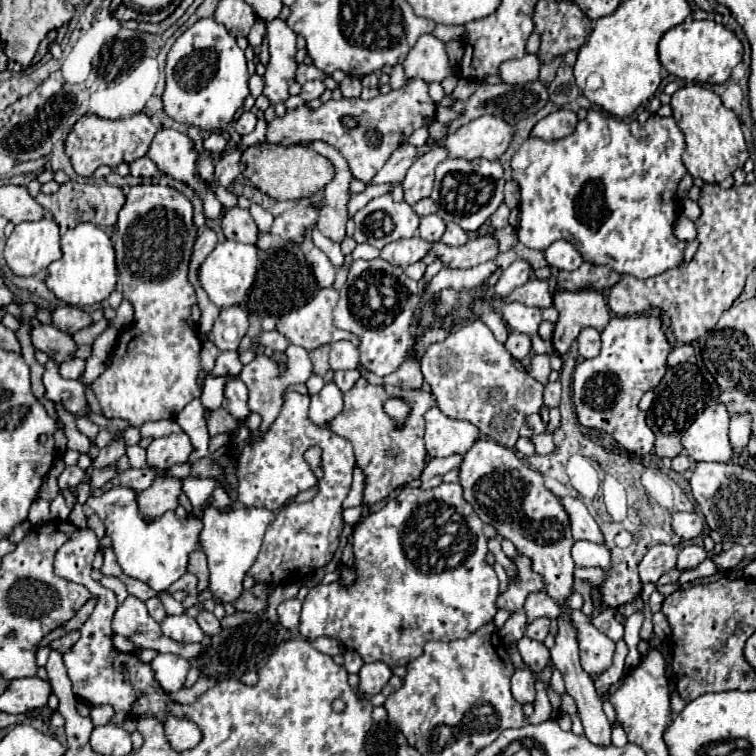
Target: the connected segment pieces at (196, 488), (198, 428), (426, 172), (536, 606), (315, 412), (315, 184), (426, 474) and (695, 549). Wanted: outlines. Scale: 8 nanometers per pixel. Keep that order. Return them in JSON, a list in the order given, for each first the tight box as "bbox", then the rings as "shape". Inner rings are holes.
[{"bbox":[183,478,215,518],"shape":[[[195,478],[183,480],[183,492],[187,494],[187,498],[193,504],[193,512],[191,512],[193,516],[197,516],[197,518],[203,516],[203,508],[207,504],[213,488],[215,488],[215,480],[195,480]]]},{"bbox":[177,400,209,462],"shape":[[[193,400],[177,416],[177,424],[183,428],[183,432],[191,438],[191,444],[193,444],[193,452],[189,454],[191,462],[199,460],[203,456],[209,456],[209,450],[207,450],[209,434],[207,434],[207,424],[205,424],[205,418],[203,418],[203,410],[205,410],[203,404],[199,400]]]},{"bbox":[401,148,447,204],"shape":[[[435,148],[431,152],[427,152],[425,156],[421,156],[405,174],[401,188],[405,192],[405,202],[407,204],[415,204],[421,198],[431,196],[431,188],[433,188],[433,180],[435,180],[435,166],[439,162],[443,162],[447,158],[447,152],[443,152],[443,148]]]},{"bbox":[525,592,563,624],"shape":[[[535,592],[527,598],[525,602],[525,614],[527,614],[527,624],[537,618],[537,616],[543,616],[543,614],[559,614],[563,612],[563,608],[553,600],[549,598],[547,594],[543,592]]]},{"bbox":[309,382,343,428],"shape":[[[329,382],[319,394],[311,396],[309,418],[319,428],[327,428],[329,422],[341,412],[341,408],[343,408],[343,392],[333,382]]]},{"bbox":[243,144,335,200],"shape":[[[255,144],[243,150],[243,162],[245,162],[245,178],[251,180],[255,188],[269,194],[275,200],[299,200],[309,198],[315,192],[323,190],[335,176],[335,168],[329,158],[317,154],[309,146],[293,144],[293,146],[281,146],[281,144]]]},{"bbox":[421,454,463,482],"shape":[[[451,454],[445,458],[431,458],[421,474],[421,482],[443,482],[443,474],[447,474],[453,468],[459,468],[463,462],[461,454]]]},{"bbox":[677,544,707,570],"shape":[[[689,544],[689,546],[683,546],[681,552],[679,552],[679,560],[677,560],[677,570],[689,570],[689,568],[697,568],[703,560],[707,558],[707,552],[703,546],[695,546],[695,544]]]}]

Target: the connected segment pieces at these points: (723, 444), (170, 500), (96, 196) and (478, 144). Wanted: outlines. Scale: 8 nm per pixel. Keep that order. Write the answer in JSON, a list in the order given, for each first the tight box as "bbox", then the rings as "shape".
[{"bbox":[683,404,733,462],"shape":[[[723,404],[709,406],[683,434],[683,448],[695,462],[733,460],[733,446],[727,436],[729,412]]]},{"bbox":[137,478,181,522],"shape":[[[171,478],[155,480],[147,490],[137,494],[137,504],[143,520],[151,522],[163,516],[165,512],[175,510],[179,506],[179,494],[181,494],[179,480],[171,480]]]},{"bbox":[37,180,125,230],"shape":[[[69,180],[65,184],[61,184],[61,188],[55,194],[43,194],[39,192],[37,196],[39,204],[45,206],[45,210],[51,212],[51,216],[55,218],[55,222],[67,230],[67,228],[75,228],[81,222],[91,222],[99,228],[107,228],[107,226],[115,226],[117,220],[117,212],[119,208],[125,204],[125,192],[119,186],[111,186],[111,184],[87,184],[87,182],[75,182]]]},{"bbox":[443,116,513,160],"shape":[[[479,116],[451,132],[445,138],[443,148],[447,148],[449,158],[497,160],[507,150],[511,136],[513,126],[505,120],[495,120],[495,116]]]}]

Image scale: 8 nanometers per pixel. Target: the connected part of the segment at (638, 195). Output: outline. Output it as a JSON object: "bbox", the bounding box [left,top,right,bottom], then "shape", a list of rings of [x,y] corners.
{"bbox":[511,110,687,278],"shape":[[[589,110],[587,118],[581,120],[575,128],[575,132],[563,140],[555,140],[555,142],[545,142],[545,140],[539,140],[539,138],[527,138],[523,142],[523,146],[519,148],[519,152],[513,156],[511,160],[511,168],[513,168],[513,180],[519,184],[521,188],[521,204],[519,204],[519,210],[521,210],[521,218],[519,218],[519,226],[517,226],[517,236],[519,236],[519,242],[523,242],[527,248],[535,248],[535,250],[547,250],[553,242],[557,240],[567,240],[571,242],[577,252],[581,254],[581,258],[585,262],[591,262],[591,264],[597,264],[597,266],[609,266],[613,268],[617,274],[625,276],[625,274],[631,274],[635,278],[651,278],[651,276],[657,276],[669,268],[677,268],[683,264],[683,254],[685,254],[685,248],[687,248],[687,242],[679,240],[675,234],[673,234],[673,224],[677,220],[677,186],[679,182],[683,180],[683,176],[687,174],[687,168],[681,160],[685,152],[685,138],[683,138],[683,132],[679,130],[677,122],[673,118],[661,118],[657,114],[653,114],[647,122],[637,122],[637,120],[619,120],[615,116],[609,116],[605,114],[603,110]]]}

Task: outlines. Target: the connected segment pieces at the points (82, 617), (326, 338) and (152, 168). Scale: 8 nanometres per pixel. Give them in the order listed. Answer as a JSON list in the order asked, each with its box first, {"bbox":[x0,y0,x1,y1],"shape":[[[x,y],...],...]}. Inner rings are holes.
[{"bbox":[63,598,97,634],"shape":[[[91,598],[91,600],[87,600],[85,602],[85,606],[69,620],[69,622],[65,622],[63,624],[63,634],[67,634],[67,632],[71,632],[71,630],[79,630],[81,626],[83,626],[83,622],[91,616],[91,612],[93,612],[93,608],[95,608],[95,604],[97,604],[97,598]]]},{"bbox":[277,288,359,350],"shape":[[[323,288],[303,308],[279,318],[277,330],[283,332],[291,344],[303,346],[305,350],[333,344],[337,340],[351,340],[355,346],[359,346],[355,336],[347,336],[347,332],[333,326],[333,308],[337,300],[339,292],[335,288]]]},{"bbox":[131,156,161,178],"shape":[[[143,156],[131,164],[131,176],[135,176],[135,178],[157,178],[159,174],[161,174],[159,168],[147,156]]]}]

